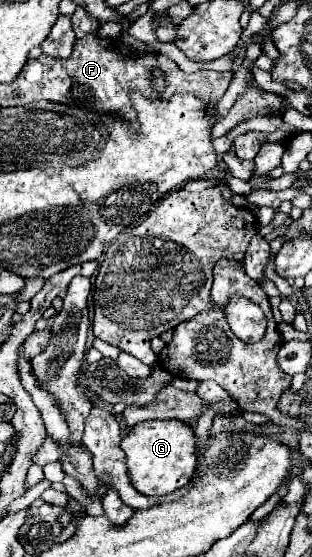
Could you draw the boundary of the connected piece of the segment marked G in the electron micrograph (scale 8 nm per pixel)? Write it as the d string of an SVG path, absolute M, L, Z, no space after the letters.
M148 420L136 424L122 438L126 466L132 486L148 496L170 494L172 490L188 484L196 470L196 438L194 430L180 420Z

